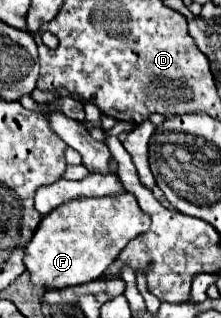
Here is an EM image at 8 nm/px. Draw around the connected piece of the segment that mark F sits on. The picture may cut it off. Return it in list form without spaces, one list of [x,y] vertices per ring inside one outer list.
[[[130,193],[116,195],[116,197],[90,197],[90,199],[80,197],[70,203],[64,203],[42,217],[34,237],[24,249],[24,265],[30,273],[30,283],[46,289],[64,289],[64,287],[94,281],[102,277],[106,267],[120,255],[122,247],[126,247],[128,241],[132,241],[136,235],[148,229],[150,229],[150,217],[138,207],[136,197]]]

